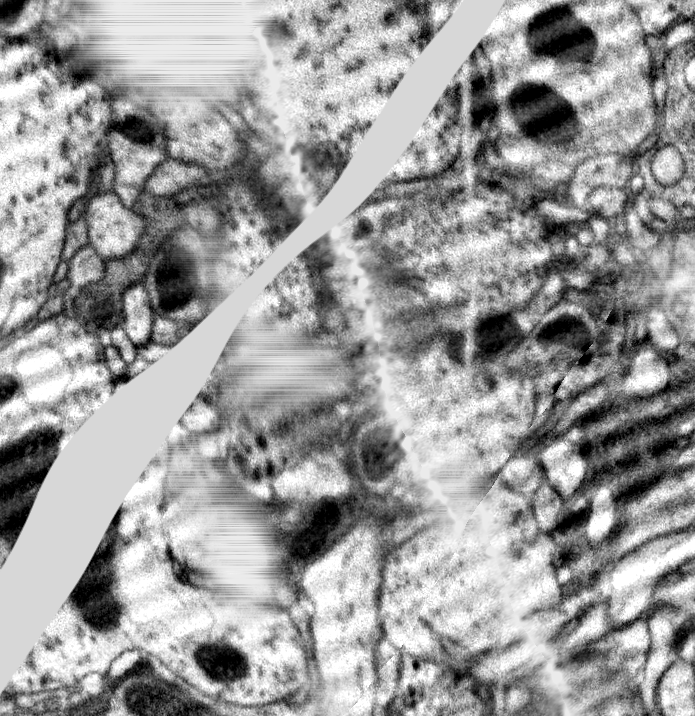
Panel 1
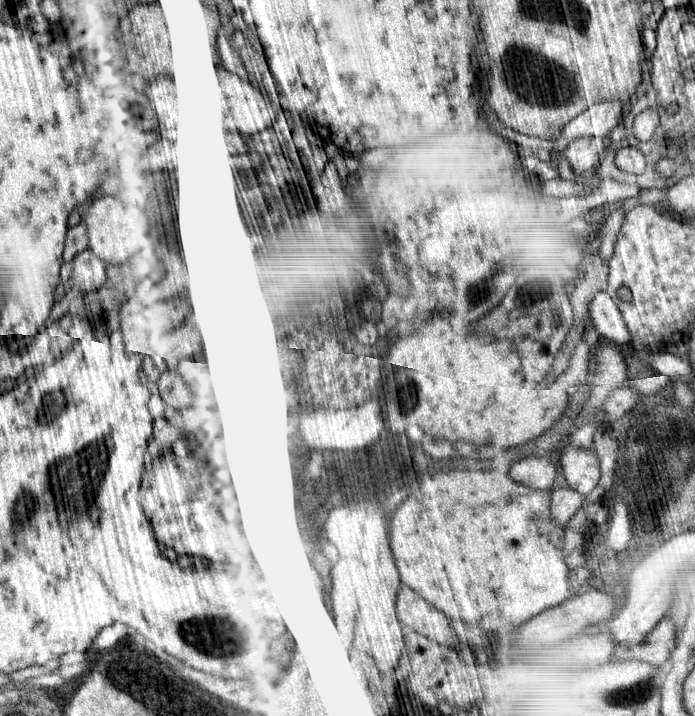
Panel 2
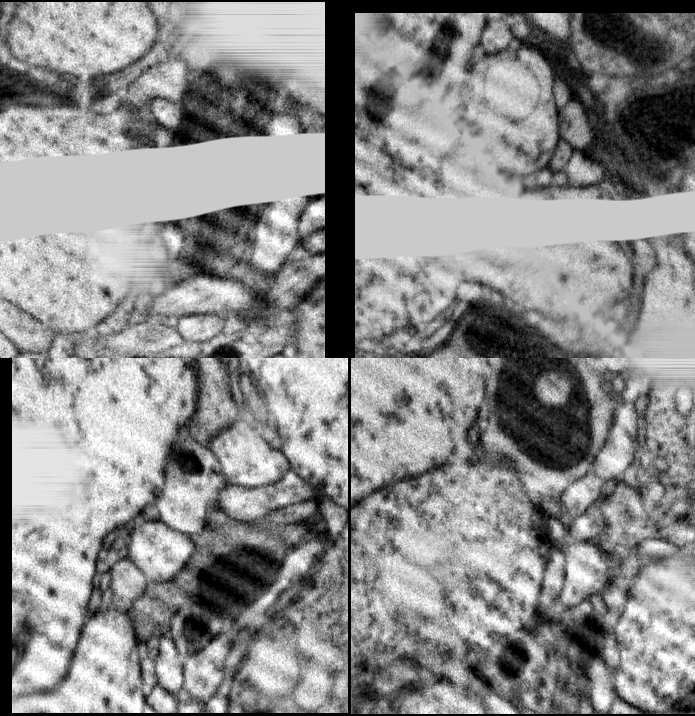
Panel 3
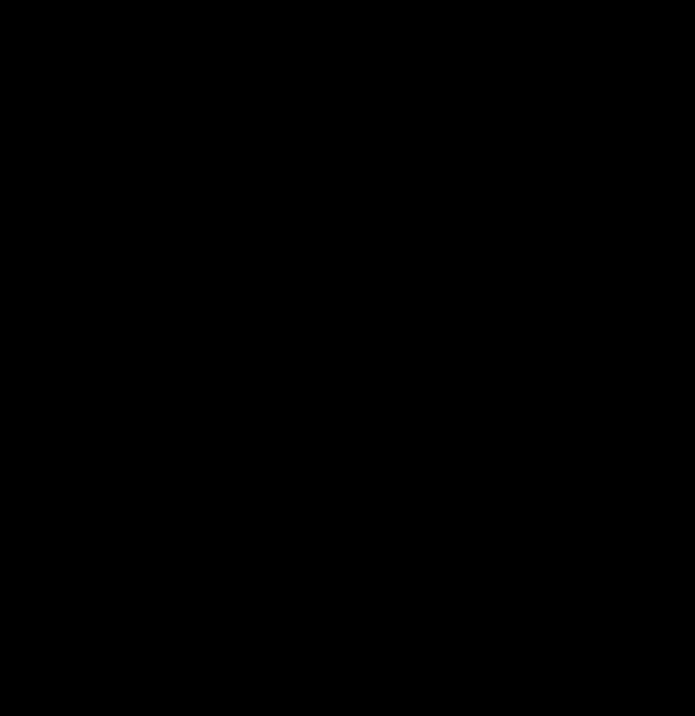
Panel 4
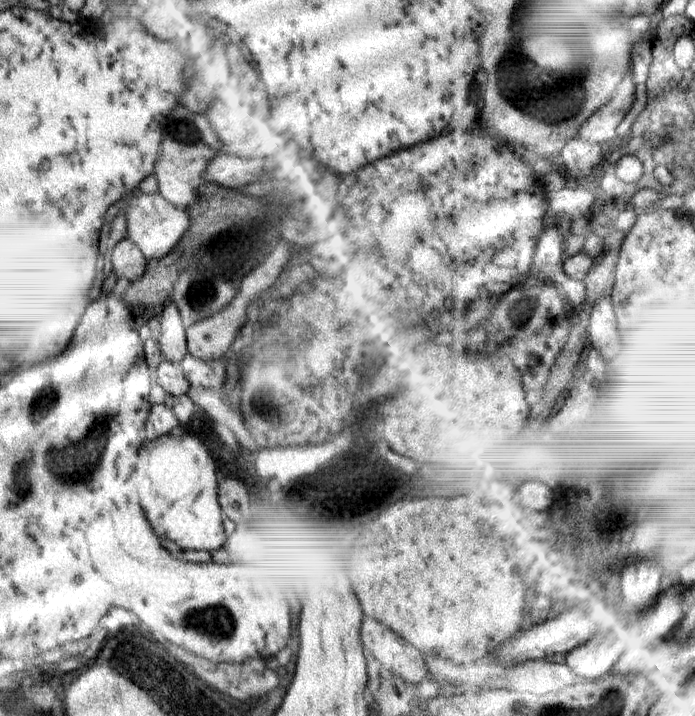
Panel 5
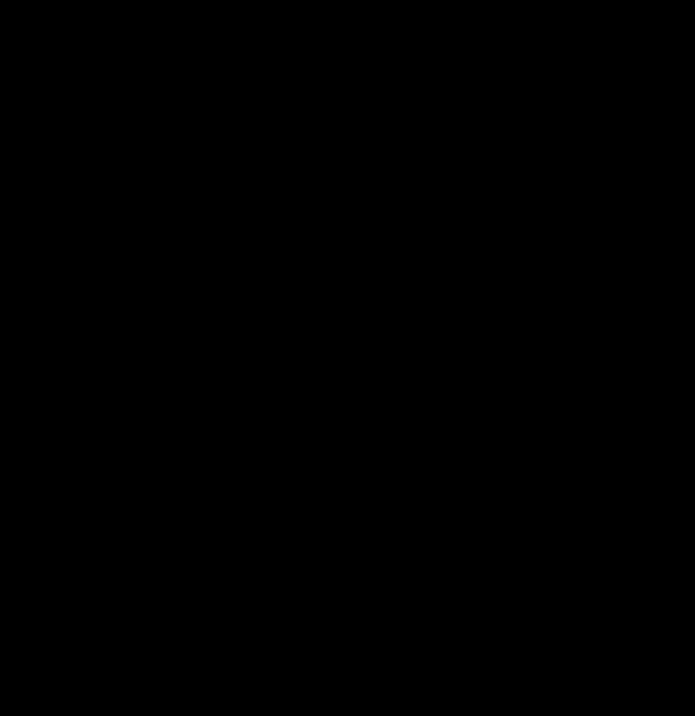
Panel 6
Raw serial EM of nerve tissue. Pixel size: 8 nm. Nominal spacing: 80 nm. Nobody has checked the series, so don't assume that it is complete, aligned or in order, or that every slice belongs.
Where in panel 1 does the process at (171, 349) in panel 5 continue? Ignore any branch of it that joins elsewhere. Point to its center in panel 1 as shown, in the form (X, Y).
(137, 307)

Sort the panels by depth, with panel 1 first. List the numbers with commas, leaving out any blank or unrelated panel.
1, 2, 5, 3

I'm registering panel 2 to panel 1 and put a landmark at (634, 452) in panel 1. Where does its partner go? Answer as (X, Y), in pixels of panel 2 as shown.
(654, 450)

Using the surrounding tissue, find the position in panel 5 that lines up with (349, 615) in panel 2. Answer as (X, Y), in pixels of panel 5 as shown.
(317, 639)

